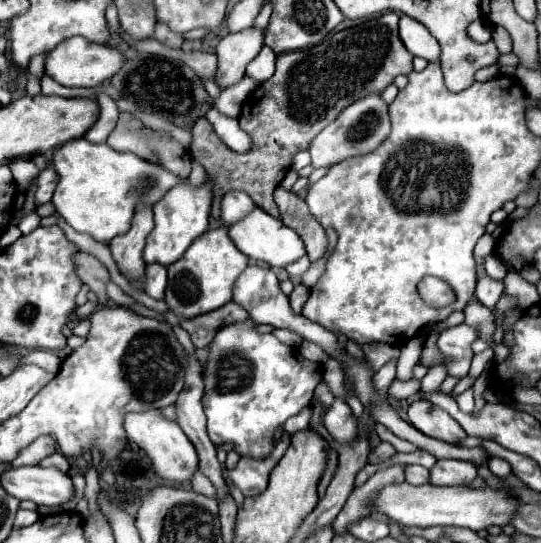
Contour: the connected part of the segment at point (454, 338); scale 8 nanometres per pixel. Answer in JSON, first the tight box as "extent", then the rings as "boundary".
{"extent":[438,324,478,378],"boundary":[[[466,324],[454,326],[444,330],[438,336],[438,348],[442,354],[450,356],[452,360],[446,364],[447,374],[454,378],[464,378],[470,370],[472,362],[472,342],[478,338],[478,330]]]}

